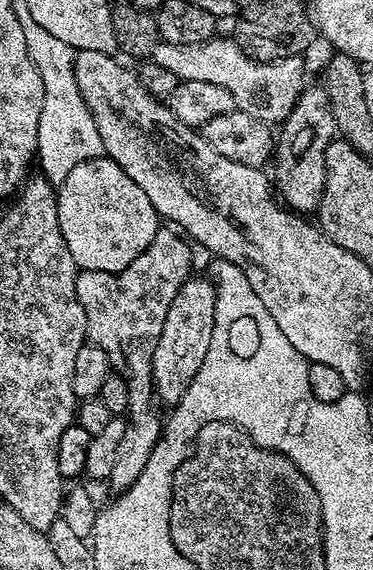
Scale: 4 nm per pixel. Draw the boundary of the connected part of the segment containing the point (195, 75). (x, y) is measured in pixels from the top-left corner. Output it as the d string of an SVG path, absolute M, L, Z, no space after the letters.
M216 37L201 45L173 45L161 41L150 58L150 62L177 73L181 81L209 81L209 85L221 85L221 89L233 96L238 110L268 125L282 124L289 117L293 105L297 105L304 87L308 86L307 67L303 61L294 55L259 63L248 57L231 37Z

